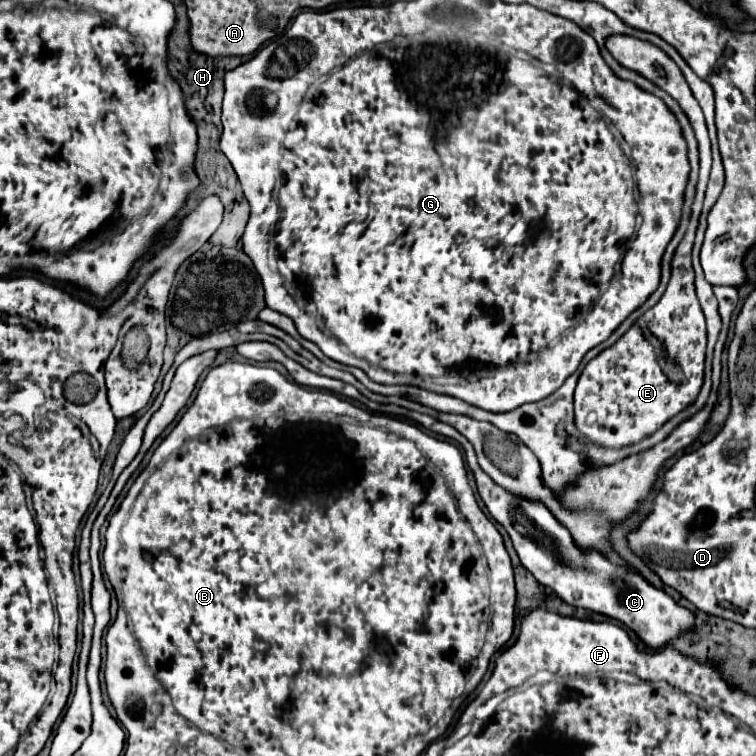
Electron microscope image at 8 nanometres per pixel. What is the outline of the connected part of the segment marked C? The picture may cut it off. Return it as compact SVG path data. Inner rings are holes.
M391 406L391 414L411 418L413 422L421 424L423 428L437 432L437 434L443 434L447 438L453 438L463 446L465 456L467 456L467 464L475 474L479 496L485 502L489 514L509 532L513 546L515 546L515 552L521 558L521 564L543 586L553 588L561 600L565 600L571 606L599 612L603 616L619 620L621 624L631 628L647 648L653 648L653 650L665 646L667 642L671 642L671 640L675 640L687 632L693 632L693 628L697 626L697 618L689 608L679 606L667 592L657 590L643 576L629 572L625 568L617 568L615 564L609 564L601 554L597 554L597 552L583 554L573 544L569 530L565 526L561 526L543 504L523 500L523 512L517 512L521 498L505 492L501 486L497 486L481 470L481 466L477 464L477 454L475 454L471 442L463 434L459 434L453 426L443 424L443 422L439 422L427 414L411 412L411 410L401 406Z

